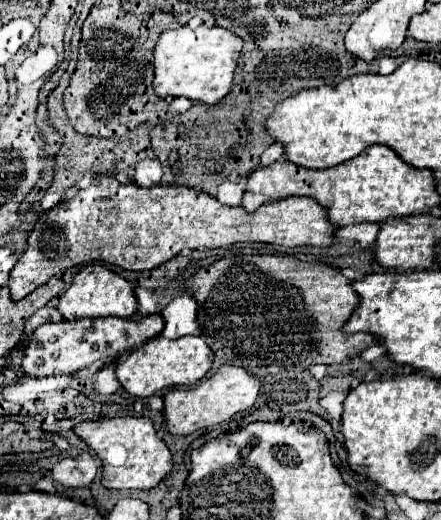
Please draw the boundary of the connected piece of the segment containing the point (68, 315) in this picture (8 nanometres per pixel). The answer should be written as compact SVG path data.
M88 265L80 273L74 275L72 285L60 295L58 307L56 307L64 319L80 319L80 317L130 317L138 309L138 301L134 297L132 285L116 275L110 269L104 269L102 265Z

